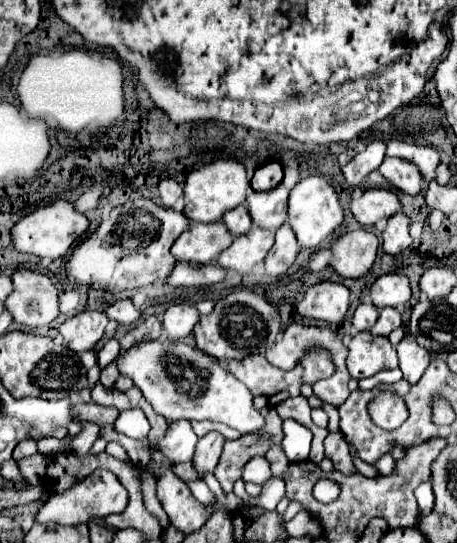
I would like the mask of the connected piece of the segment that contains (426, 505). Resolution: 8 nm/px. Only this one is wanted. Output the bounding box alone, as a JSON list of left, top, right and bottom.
[416,482,434,516]

